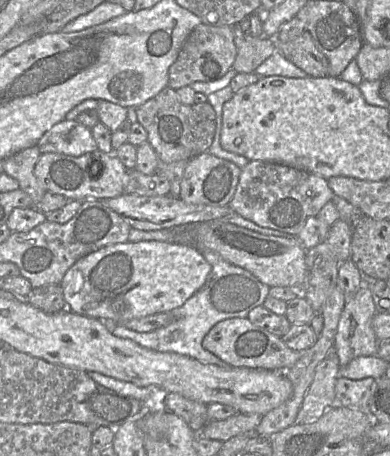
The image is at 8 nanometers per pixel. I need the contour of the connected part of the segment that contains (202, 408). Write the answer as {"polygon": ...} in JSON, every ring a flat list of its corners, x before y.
{"polygon":[[178,393,167,394,165,408,181,417,194,432,200,432,208,422,206,404,187,399]]}

